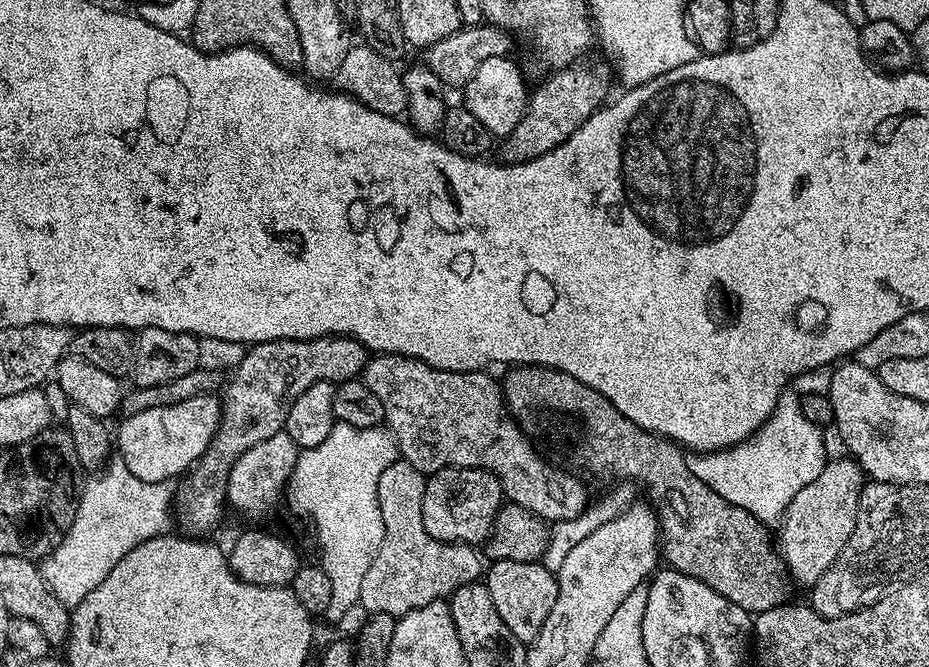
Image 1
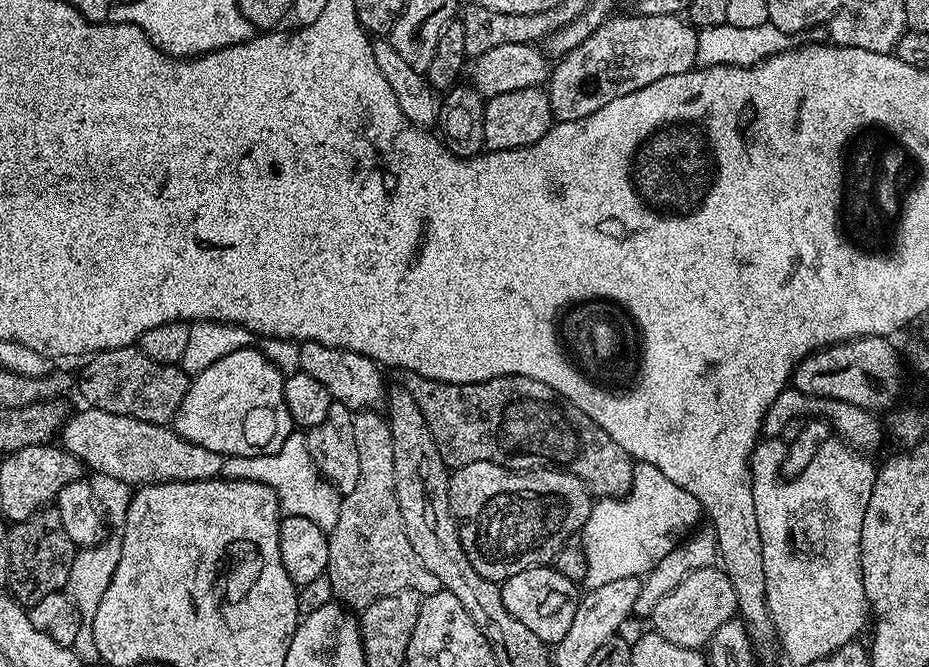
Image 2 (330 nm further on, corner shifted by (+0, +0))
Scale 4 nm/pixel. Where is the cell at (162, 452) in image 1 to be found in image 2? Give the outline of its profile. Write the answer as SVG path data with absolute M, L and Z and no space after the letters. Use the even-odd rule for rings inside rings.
M256 346L242 350L234 350L234 354L226 354L226 358L218 358L214 366L202 370L202 374L191 377L186 398L182 398L182 406L176 412L174 427L178 435L194 442L198 446L206 446L206 450L214 450L222 457L229 456L265 456L282 450L282 442L292 431L294 425L290 418L290 410L286 410L284 397L285 373L279 372L263 351Z

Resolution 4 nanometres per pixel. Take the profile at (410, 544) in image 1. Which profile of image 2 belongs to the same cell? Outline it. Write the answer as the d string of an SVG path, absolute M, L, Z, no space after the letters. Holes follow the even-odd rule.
M360 410L352 417L354 422L354 443L358 445L358 486L350 490L341 499L338 526L328 533L328 571L333 597L340 604L352 610L369 608L378 598L398 594L402 590L414 590L421 597L432 596L441 591L438 578L422 566L422 558L414 554L410 538L402 526L402 510L398 506L396 487L394 486L394 446L392 431L387 419L379 416L376 410Z

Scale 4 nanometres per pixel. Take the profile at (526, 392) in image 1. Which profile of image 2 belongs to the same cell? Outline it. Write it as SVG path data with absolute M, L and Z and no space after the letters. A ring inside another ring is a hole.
M415 374L407 377L408 393L418 402L418 410L422 410L422 418L426 418L426 426L430 426L430 434L442 454L445 465L455 470L470 462L494 462L503 468L511 468L513 472L526 472L544 466L555 466L560 470L573 472L588 487L593 497L604 498L609 495L608 480L612 480L613 493L624 494L632 483L633 461L626 455L622 446L614 442L594 422L594 418L586 418L578 406L562 398L546 382L538 382L529 376L499 376L477 384L451 384L441 380L427 380L425 376Z

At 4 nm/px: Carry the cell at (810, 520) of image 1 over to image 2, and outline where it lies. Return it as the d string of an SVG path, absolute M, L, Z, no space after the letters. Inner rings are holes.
M723 567L696 569L682 578L670 594L658 602L650 617L651 627L674 646L703 649L727 620L737 615L734 586Z

